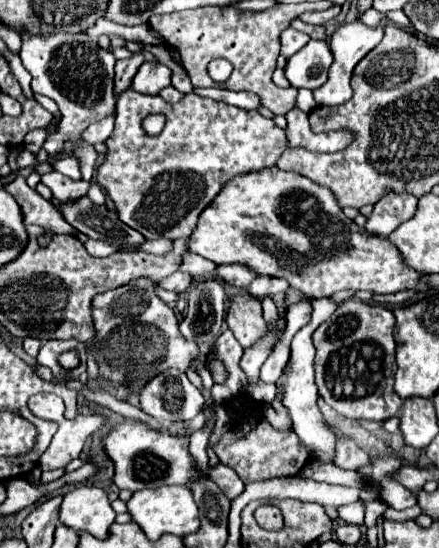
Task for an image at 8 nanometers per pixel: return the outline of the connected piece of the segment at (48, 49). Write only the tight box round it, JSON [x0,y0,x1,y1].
[20,31,116,161]

